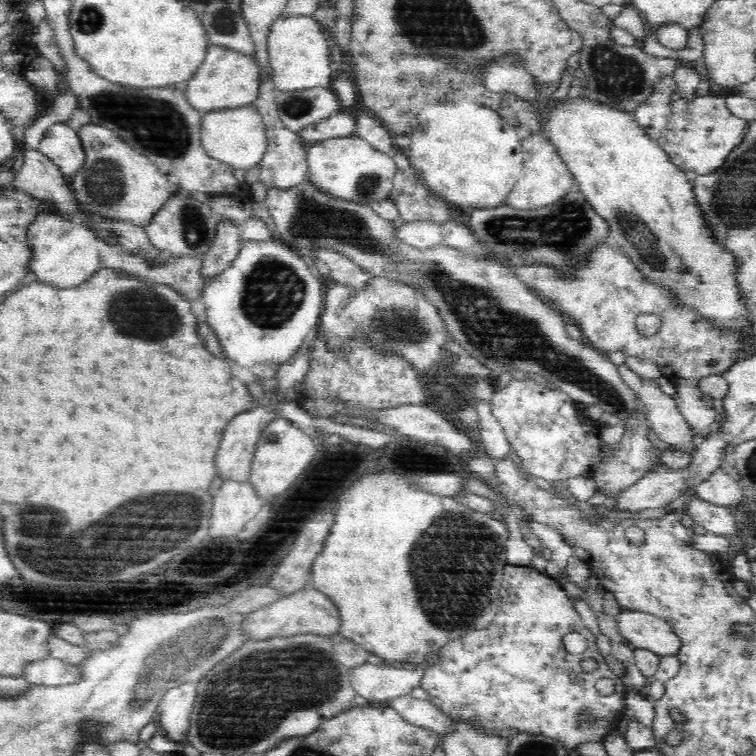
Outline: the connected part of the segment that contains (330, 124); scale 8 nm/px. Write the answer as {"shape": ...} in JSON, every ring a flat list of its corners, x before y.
{"shape":[[342,111,334,116,330,116,329,119,301,128,296,133,305,145,314,141,350,136,355,134,355,119,352,120,348,114,344,114]]}

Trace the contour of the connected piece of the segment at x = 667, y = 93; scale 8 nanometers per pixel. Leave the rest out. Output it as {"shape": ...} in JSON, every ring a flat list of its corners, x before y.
{"shape":[[666,76,656,84,655,94,634,110,634,120,648,138,656,141,660,136,671,113,671,97,675,92,674,81]]}

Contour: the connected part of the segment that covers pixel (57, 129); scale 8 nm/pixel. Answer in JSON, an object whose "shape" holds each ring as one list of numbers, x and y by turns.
{"shape":[[66,122,48,127,38,150,56,164,68,179,80,170,85,161,81,138]]}

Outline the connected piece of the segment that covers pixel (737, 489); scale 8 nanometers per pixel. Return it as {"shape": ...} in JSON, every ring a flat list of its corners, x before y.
{"shape":[[718,468,710,478,696,486,695,492,707,502,731,509,739,507,744,500,742,488,727,472]]}

